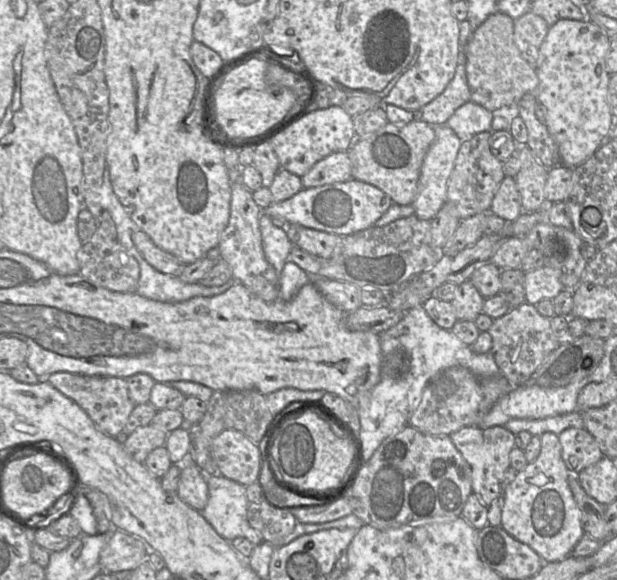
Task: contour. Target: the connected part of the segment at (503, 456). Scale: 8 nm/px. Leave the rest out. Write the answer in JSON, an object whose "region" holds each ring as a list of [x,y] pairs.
{"region":[[[471,425],[449,436],[454,446],[470,465],[472,492],[484,505],[489,506],[498,496],[504,472],[510,467],[509,453],[515,446],[515,435],[504,426],[481,429],[478,425]]]}

